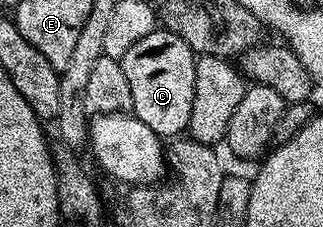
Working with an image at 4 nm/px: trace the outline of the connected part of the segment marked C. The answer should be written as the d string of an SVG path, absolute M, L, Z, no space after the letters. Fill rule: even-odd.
M157 29L130 45L120 60L126 82L130 84L131 114L142 121L142 125L150 125L156 135L180 137L189 130L196 93L197 58L182 37L167 29Z

